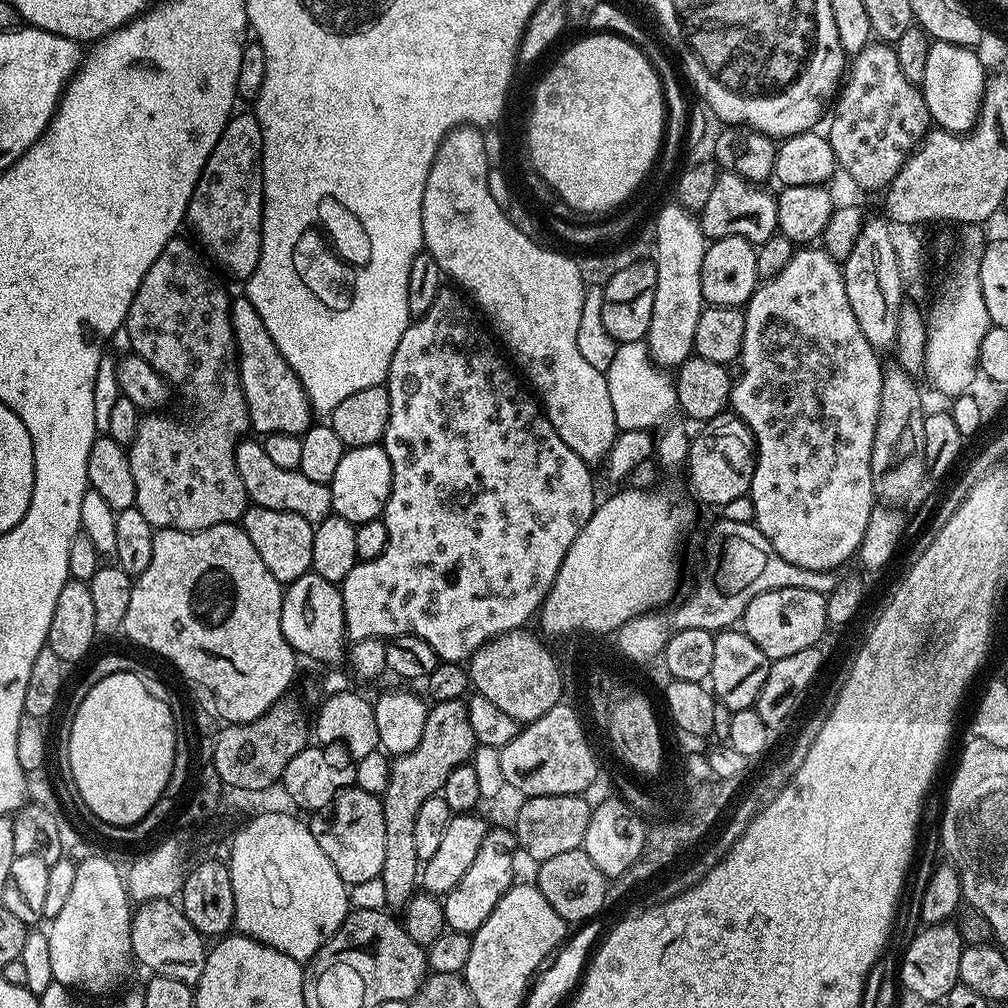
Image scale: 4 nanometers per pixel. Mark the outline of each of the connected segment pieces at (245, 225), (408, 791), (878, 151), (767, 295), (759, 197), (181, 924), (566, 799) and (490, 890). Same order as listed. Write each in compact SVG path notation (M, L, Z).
M233 115L226 130L222 130L222 138L218 138L218 146L214 146L188 203L186 220L200 235L199 243L205 249L208 247L216 255L217 262L229 268L240 282L254 274L262 250L263 145L262 130L255 115Z
M465 701L435 702L428 709L422 742L418 742L414 750L391 761L389 782L382 795L386 818L386 862L382 862L379 874L382 886L386 886L386 905L389 909L403 909L418 888L418 869L422 864L418 850L414 850L414 818L418 818L418 809L426 798L442 792L453 769L465 763L477 746L474 730L470 730Z
M869 43L853 60L850 75L839 89L840 97L839 92L835 97L836 113L826 135L837 165L852 175L854 183L887 186L900 173L918 137L929 129L928 107L923 91L903 76L891 43Z
M804 246L799 250L793 251L792 257L786 266L782 266L782 270L776 276L769 276L757 287L753 292L751 298L748 299L746 307L743 309L744 313L744 341L742 342L742 350L740 351L740 358L738 367L740 367L740 377L735 377L732 385L732 395L730 397L730 408L733 413L744 423L747 424L749 431L752 434L752 439L755 440L755 468L753 470L752 487L750 491L752 500L752 512L754 523L756 527L762 530L762 534L766 534L766 538L774 546L774 550L778 550L778 554L782 554L782 558L786 558L786 562L794 562L794 566L806 566L806 570L818 570L819 572L832 572L836 570L839 564L844 564L848 559L852 560L859 550L860 544L864 543L864 535L866 534L866 526L870 522L870 514L872 513L874 503L874 475L871 464L871 448L874 446L875 428L879 424L879 402L882 394L884 368L878 357L877 349L872 348L870 342L866 340L861 328L862 320L854 316L854 311L850 308L849 299L846 298L846 288L843 285L843 270L838 260L824 250L820 246Z
M721 171L714 182L714 190L706 206L699 209L700 229L709 241L721 240L727 236L741 236L754 245L765 244L771 236L777 235L778 210L776 196L736 172Z
M160 899L141 905L134 913L131 946L135 961L155 975L174 978L189 986L199 982L208 953L205 937L184 916L184 911L171 899Z
M550 794L549 796L530 796L525 799L522 811L518 813L518 822L514 825L514 840L534 862L557 857L568 850L581 847L584 843L586 826L592 817L590 804L583 795L567 796Z
M493 827L489 831L470 870L466 870L466 874L462 874L459 882L443 897L444 923L451 931L475 934L482 922L486 922L501 897L512 887L512 856L508 853L508 847L513 847L513 844L513 837L505 829Z

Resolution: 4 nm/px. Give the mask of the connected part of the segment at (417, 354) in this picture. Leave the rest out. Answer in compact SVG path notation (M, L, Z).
M448 286L441 287L430 310L426 310L424 316L412 322L416 324L409 323L405 327L402 342L398 342L398 350L394 350L388 361L386 387L390 398L390 422L382 441L384 453L390 458L392 467L392 489L382 513L388 541L386 550L378 554L378 558L357 562L342 582L344 627L349 641L413 635L426 641L435 650L437 657L449 664L471 660L475 652L489 640L503 632L523 629L527 625L524 623L531 616L533 619L537 615L538 607L552 589L554 578L570 546L574 546L574 538L578 538L582 526L586 526L598 503L598 495L592 489L592 472L588 469L591 467L582 457L574 454L574 450L570 450L570 446L566 446L562 438L558 438L558 430L554 430L554 426L548 421L543 407L523 383L520 385L516 381L517 373L508 369L507 362L500 357L501 349L494 343L491 335L488 337L476 325L476 320L472 317L473 309L468 309L463 299L465 297L459 291Z

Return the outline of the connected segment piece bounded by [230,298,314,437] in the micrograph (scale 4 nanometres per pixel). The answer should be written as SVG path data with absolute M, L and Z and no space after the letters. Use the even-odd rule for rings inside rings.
M247 298L231 301L230 317L232 335L236 337L240 384L244 388L251 431L261 434L288 433L299 437L308 431L314 416L300 379L282 358L274 338L270 338L262 318L258 318L254 306Z

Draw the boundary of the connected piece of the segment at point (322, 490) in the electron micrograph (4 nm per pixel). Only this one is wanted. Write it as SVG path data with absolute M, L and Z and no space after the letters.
M241 439L236 446L236 465L242 478L242 486L246 486L248 499L255 507L270 510L286 510L290 514L298 514L306 518L306 522L318 525L330 515L332 510L332 490L329 485L314 482L306 478L297 469L283 469L270 460L259 439Z

